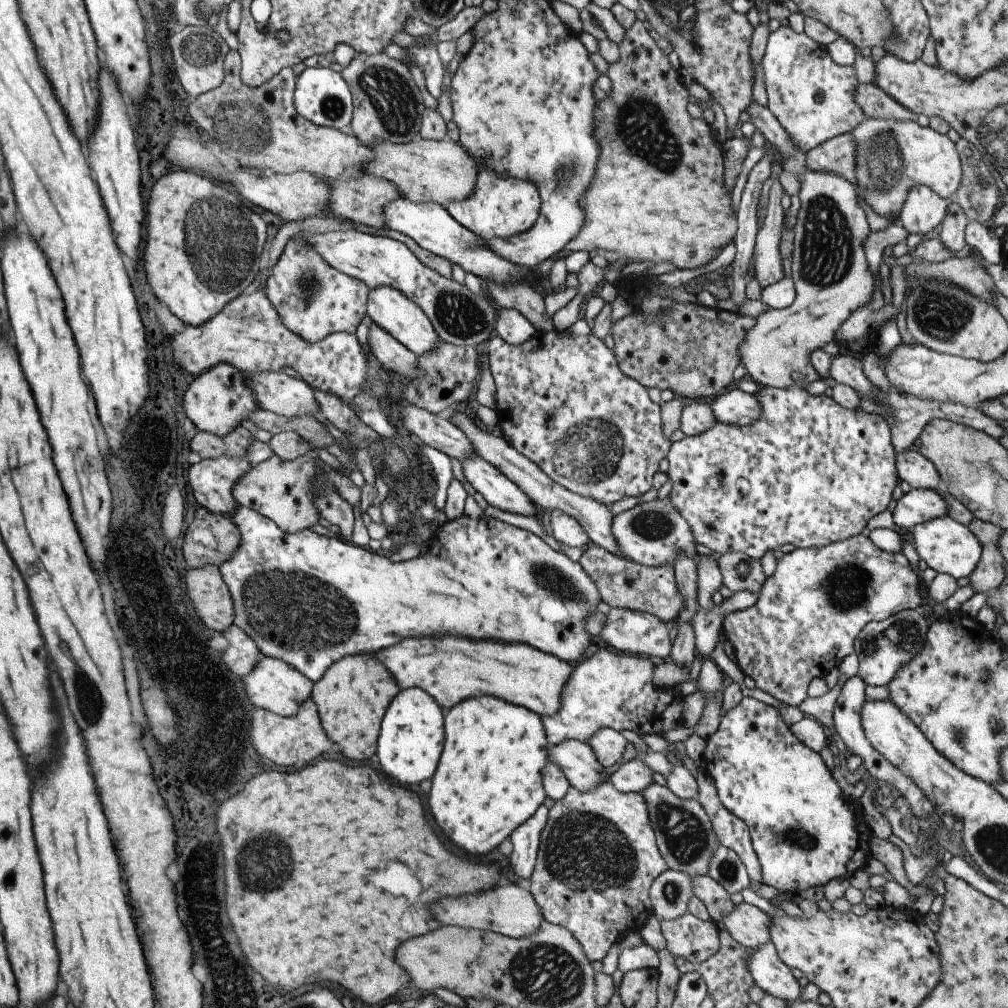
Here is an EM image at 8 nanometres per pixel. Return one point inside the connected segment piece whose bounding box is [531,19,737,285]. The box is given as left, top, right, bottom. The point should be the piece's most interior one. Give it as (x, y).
(658, 195)

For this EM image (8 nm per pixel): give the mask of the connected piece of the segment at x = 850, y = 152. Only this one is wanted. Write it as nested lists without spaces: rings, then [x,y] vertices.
[[[850,133],[812,148],[807,154],[807,170],[835,173],[855,184],[855,143]]]

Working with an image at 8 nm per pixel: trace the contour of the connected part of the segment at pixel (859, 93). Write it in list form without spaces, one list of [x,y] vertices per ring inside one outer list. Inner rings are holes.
[[[872,83],[859,84],[854,88],[853,98],[866,116],[876,119],[893,119],[896,121],[914,121],[918,116],[910,110],[904,109],[890,96],[880,91]]]

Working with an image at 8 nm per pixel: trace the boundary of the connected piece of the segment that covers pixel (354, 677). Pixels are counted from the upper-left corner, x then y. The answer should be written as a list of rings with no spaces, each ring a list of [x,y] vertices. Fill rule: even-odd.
[[[362,653],[345,656],[329,666],[322,678],[314,683],[311,699],[318,708],[320,722],[328,738],[342,748],[342,754],[346,758],[364,762],[376,754],[382,717],[400,691],[390,670],[386,670],[386,666],[378,658],[374,658],[374,653]]]

